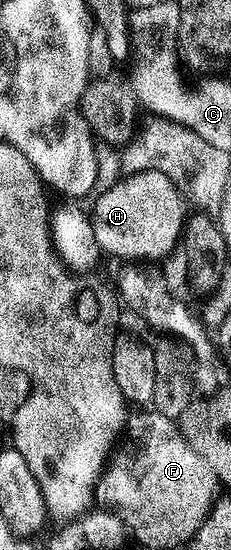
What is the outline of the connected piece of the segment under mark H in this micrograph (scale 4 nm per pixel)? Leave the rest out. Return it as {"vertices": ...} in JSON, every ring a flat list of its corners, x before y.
{"vertices":[[156,171,127,175,120,180,93,197,90,217,95,242,105,255,120,256,122,260,159,261,158,258,170,253,181,239,186,202]]}

